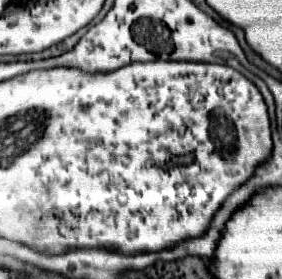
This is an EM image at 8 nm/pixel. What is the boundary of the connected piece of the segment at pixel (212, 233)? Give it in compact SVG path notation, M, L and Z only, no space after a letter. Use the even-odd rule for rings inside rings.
M217 210L217 218L209 224L209 228L197 236L197 238L189 238L183 240L171 248L165 248L159 252L157 260L175 260L175 258L183 258L183 256L201 256L201 258L211 258L213 250L215 250L215 242L219 240L219 234L223 230L223 222L227 218L221 214L221 210Z

